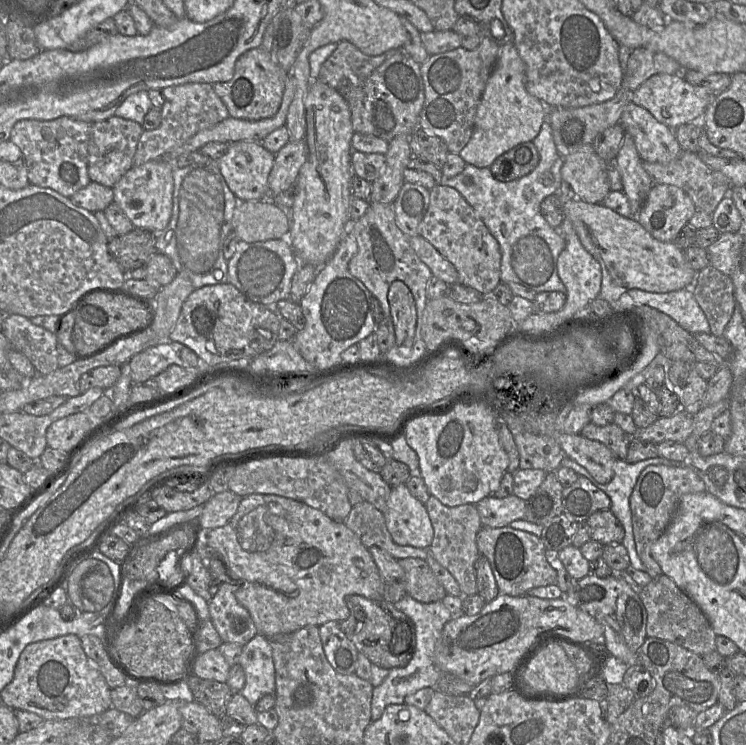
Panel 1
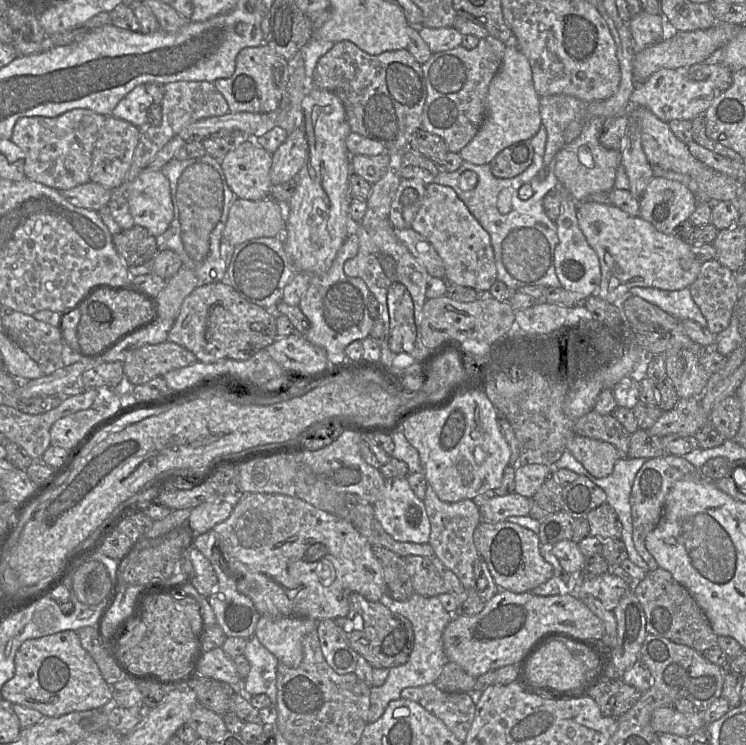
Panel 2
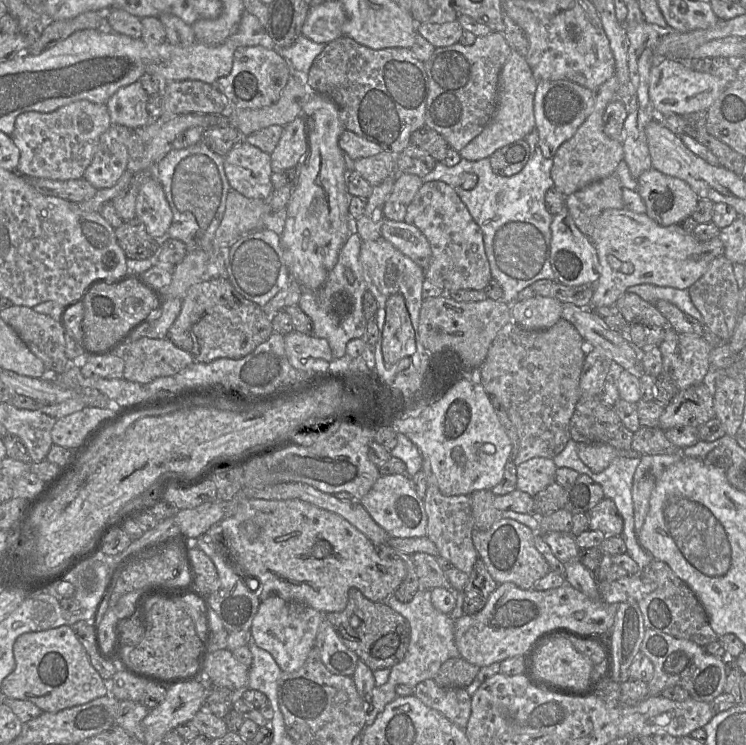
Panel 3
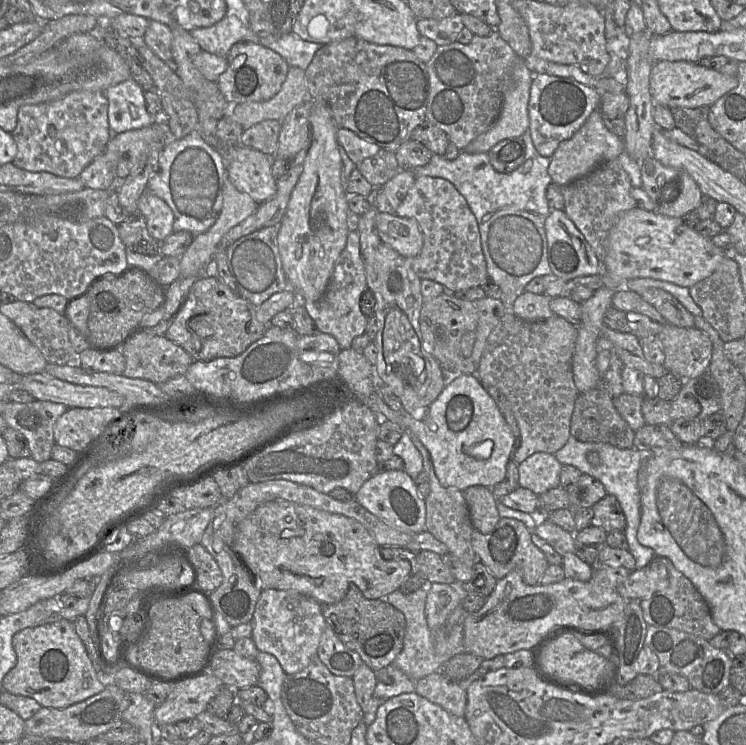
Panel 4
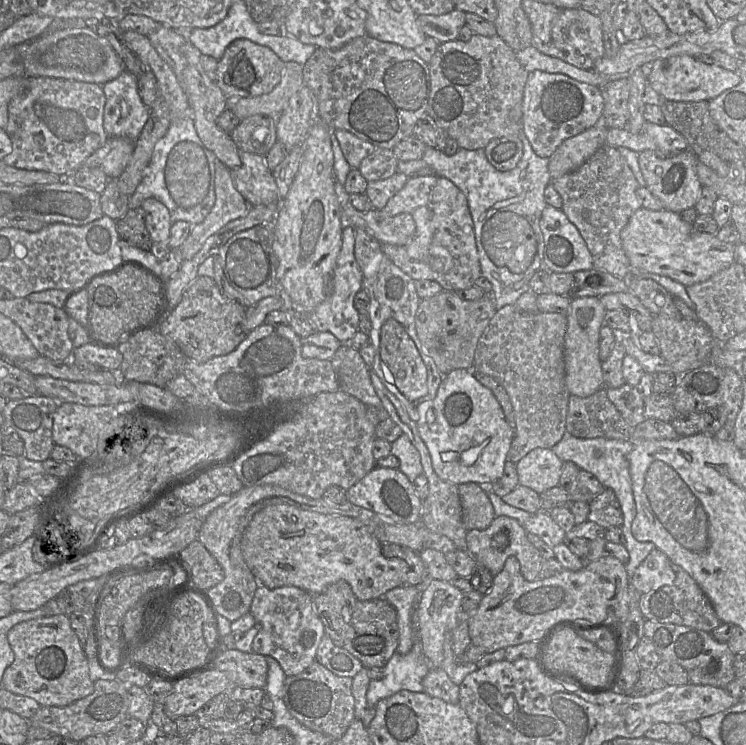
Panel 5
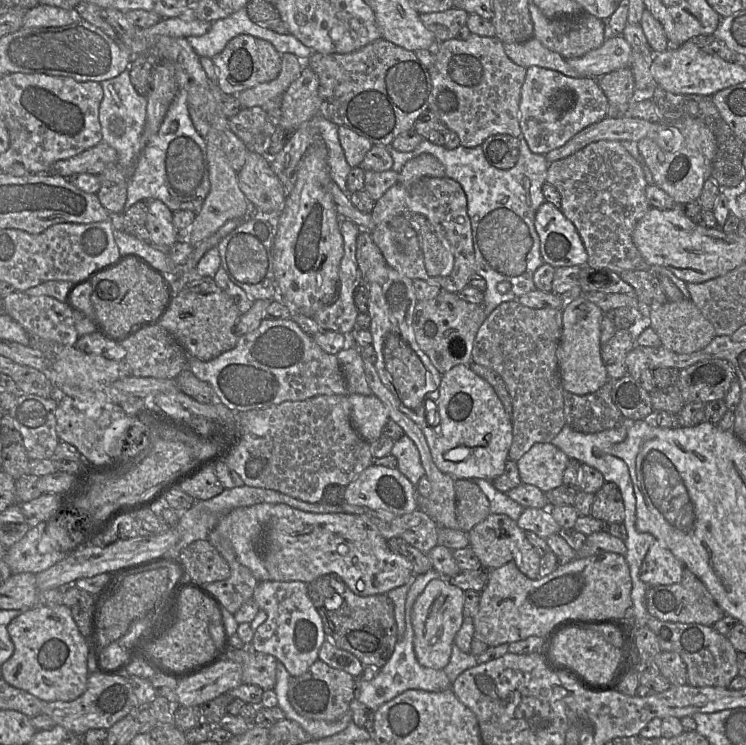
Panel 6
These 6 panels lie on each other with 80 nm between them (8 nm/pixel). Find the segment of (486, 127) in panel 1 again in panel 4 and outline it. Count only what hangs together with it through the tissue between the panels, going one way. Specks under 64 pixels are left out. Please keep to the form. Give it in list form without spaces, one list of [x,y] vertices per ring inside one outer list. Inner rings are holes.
[[[523,59],[518,60],[497,121],[487,132],[472,140],[463,151],[472,154],[488,153],[500,141],[519,138],[529,129],[528,103],[533,77],[534,74]]]

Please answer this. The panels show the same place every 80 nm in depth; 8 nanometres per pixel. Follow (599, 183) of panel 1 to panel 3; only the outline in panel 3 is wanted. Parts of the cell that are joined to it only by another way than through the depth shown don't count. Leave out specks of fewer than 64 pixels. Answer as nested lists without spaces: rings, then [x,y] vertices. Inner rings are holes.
[[[614,74],[595,91],[595,105],[575,134],[564,142],[553,157],[551,178],[554,186],[566,197],[585,186],[615,173],[624,158],[623,144],[608,137],[603,130],[603,114],[608,104],[616,98],[620,84]]]

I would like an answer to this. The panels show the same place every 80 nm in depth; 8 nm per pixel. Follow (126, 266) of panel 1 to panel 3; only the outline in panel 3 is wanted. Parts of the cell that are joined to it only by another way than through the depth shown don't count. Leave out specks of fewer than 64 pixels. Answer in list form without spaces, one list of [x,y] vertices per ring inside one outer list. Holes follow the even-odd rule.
[[[138,218],[123,222],[115,229],[119,246],[129,259],[145,260],[157,256],[161,240],[153,238]]]

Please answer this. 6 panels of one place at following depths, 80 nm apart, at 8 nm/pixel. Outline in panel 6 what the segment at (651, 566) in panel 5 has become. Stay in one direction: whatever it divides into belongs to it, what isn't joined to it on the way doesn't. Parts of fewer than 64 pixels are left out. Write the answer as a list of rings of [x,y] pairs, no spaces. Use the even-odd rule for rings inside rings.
[[[655,540],[641,564],[640,579],[648,586],[670,585],[682,580],[683,570],[683,563]]]

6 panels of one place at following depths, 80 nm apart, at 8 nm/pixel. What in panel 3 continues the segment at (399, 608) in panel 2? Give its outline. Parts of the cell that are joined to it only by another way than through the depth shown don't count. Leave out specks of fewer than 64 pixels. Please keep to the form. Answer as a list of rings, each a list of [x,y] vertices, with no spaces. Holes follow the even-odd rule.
[[[418,590],[409,602],[401,602],[394,595],[384,602],[407,619],[410,625],[410,641],[404,659],[390,668],[387,683],[373,689],[370,711],[366,715],[366,726],[372,725],[385,706],[398,697],[398,685],[415,688],[422,681],[434,679],[445,661],[460,656],[454,641],[455,620],[433,606],[430,590]]]

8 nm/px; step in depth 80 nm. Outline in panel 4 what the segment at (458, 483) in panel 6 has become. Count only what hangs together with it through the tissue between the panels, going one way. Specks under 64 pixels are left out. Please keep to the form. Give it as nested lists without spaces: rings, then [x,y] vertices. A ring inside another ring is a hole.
[[[474,485],[462,492],[469,509],[473,528],[482,534],[491,532],[500,519],[496,507],[497,498],[493,495],[492,489]]]

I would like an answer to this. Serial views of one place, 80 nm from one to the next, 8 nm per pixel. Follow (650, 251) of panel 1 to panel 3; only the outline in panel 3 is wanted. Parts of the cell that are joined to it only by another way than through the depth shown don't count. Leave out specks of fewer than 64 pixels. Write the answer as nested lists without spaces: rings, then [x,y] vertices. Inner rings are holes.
[[[611,208],[603,211],[595,222],[591,241],[598,253],[601,275],[594,286],[595,291],[589,308],[613,306],[628,287],[639,284],[689,289],[703,276],[714,259],[703,251],[701,242],[693,234],[685,232],[678,224],[662,226],[646,213],[635,213],[626,208]]]

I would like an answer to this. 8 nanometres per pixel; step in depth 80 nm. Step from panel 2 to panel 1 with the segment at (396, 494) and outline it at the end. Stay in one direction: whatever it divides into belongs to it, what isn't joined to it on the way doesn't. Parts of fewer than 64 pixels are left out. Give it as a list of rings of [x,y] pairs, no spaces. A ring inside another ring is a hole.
[[[400,484],[391,489],[386,509],[382,513],[386,527],[396,544],[424,549],[430,547],[433,540],[433,527],[425,504],[412,496],[406,484]]]

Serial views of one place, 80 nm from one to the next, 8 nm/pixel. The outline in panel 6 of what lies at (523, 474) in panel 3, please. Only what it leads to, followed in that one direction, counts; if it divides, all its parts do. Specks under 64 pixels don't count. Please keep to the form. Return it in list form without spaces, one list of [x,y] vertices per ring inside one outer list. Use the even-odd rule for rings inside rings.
[[[552,443],[534,444],[518,461],[522,483],[536,486],[544,493],[563,485],[569,457]]]

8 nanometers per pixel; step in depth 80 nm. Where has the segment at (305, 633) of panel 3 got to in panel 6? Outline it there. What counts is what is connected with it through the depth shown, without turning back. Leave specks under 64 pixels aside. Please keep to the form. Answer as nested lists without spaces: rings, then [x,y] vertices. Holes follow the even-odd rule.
[[[259,581],[253,600],[267,617],[247,647],[276,657],[291,677],[304,674],[318,659],[319,649],[325,641],[322,620],[308,596],[307,584],[301,581]]]

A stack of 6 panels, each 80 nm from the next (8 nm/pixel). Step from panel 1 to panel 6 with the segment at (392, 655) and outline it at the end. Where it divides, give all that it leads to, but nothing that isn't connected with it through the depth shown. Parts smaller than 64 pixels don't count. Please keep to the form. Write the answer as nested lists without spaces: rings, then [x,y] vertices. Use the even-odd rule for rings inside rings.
[[[323,575],[307,584],[308,596],[318,611],[325,640],[348,651],[366,666],[382,668],[398,641],[394,605],[386,594],[359,596],[338,575]]]

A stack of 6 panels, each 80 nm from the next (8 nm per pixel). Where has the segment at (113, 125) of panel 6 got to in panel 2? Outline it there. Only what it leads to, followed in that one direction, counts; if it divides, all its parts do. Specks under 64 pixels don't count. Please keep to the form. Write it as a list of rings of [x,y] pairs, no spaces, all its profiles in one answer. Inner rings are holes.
[[[138,85],[121,99],[111,116],[143,129],[147,126],[147,111],[152,103],[153,98],[147,93],[145,85]]]

